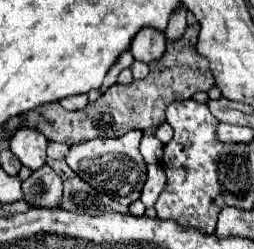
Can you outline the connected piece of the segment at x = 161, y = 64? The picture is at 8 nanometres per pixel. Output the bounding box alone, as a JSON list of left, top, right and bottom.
[22,23,214,147]

